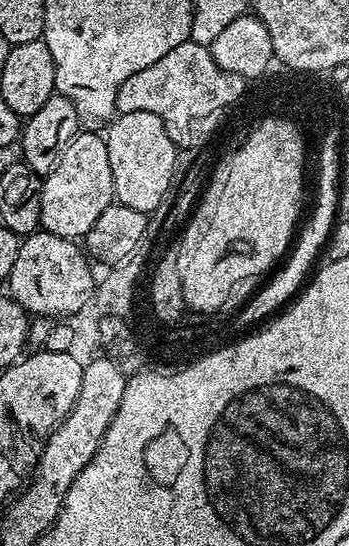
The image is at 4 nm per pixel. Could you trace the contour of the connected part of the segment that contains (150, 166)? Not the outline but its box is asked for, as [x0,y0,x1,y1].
[105,111,177,214]

